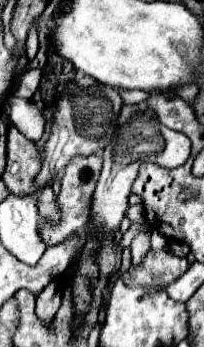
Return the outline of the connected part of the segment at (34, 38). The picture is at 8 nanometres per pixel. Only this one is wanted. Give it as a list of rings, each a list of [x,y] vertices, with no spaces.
[[[35,20],[31,24],[31,27],[29,29],[28,37],[26,40],[26,52],[27,52],[27,59],[28,61],[32,61],[38,50],[39,50],[39,39],[38,39],[38,34],[37,30],[35,28]]]

